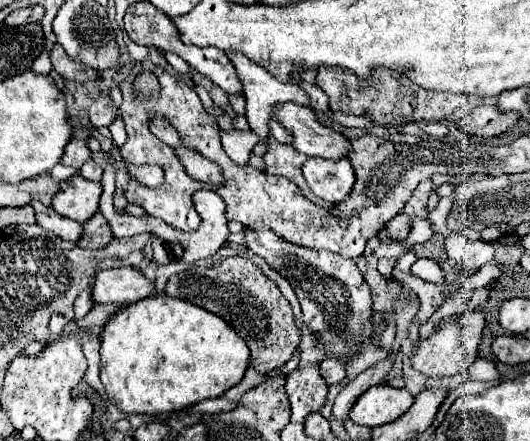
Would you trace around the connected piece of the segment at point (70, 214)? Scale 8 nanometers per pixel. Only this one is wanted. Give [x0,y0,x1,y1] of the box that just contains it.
[52,174,102,222]

